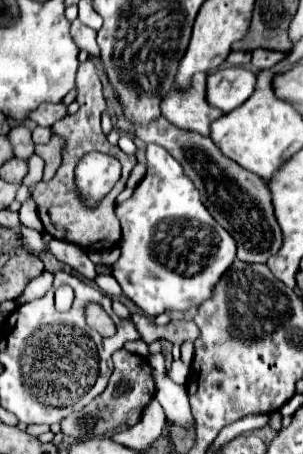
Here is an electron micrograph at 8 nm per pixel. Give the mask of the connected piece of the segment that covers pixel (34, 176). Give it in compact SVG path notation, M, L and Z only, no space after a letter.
M32 155L28 161L28 175L24 177L24 185L32 191L32 187L42 179L42 171L44 171L44 159L38 155Z

